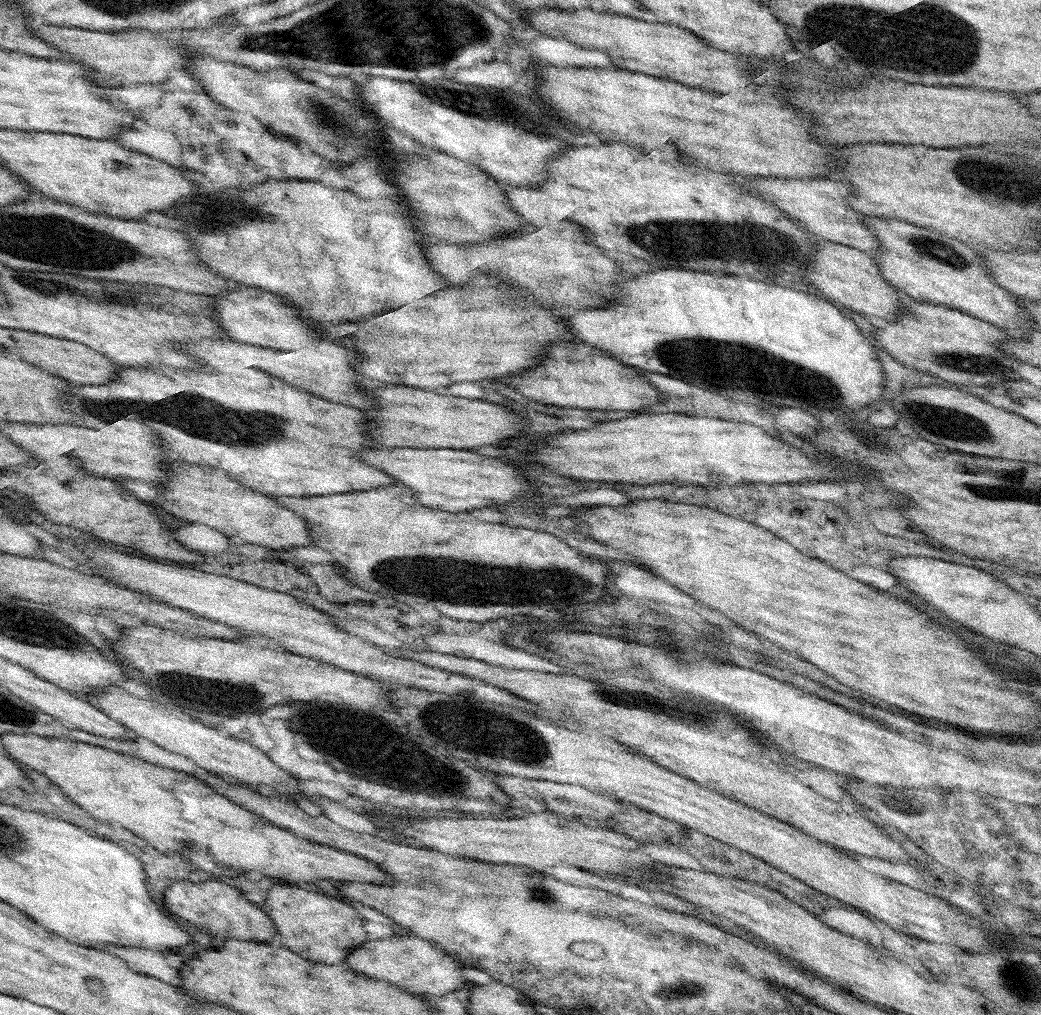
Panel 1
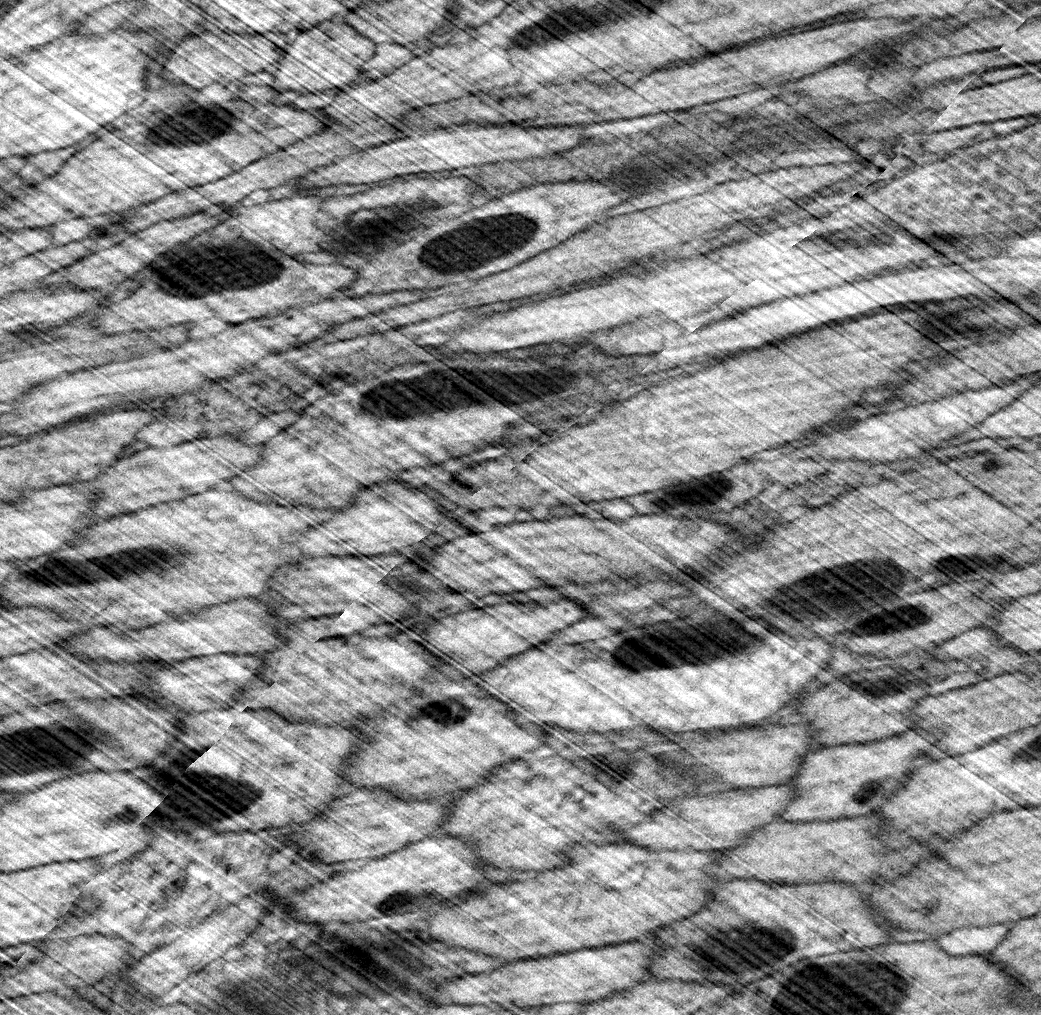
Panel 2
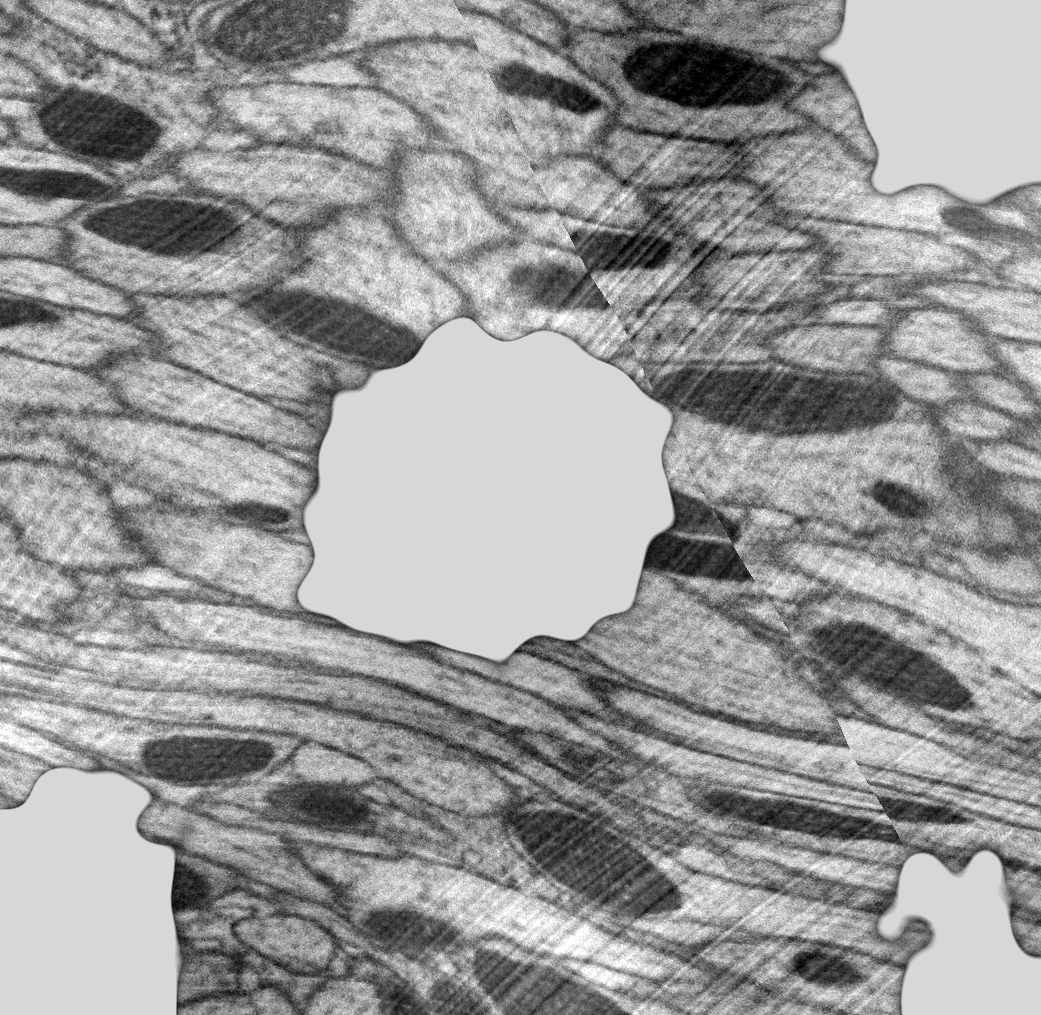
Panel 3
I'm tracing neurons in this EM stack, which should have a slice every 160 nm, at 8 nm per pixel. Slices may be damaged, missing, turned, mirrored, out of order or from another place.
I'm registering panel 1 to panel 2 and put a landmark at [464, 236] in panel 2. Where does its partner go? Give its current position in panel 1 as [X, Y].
[465, 743]

